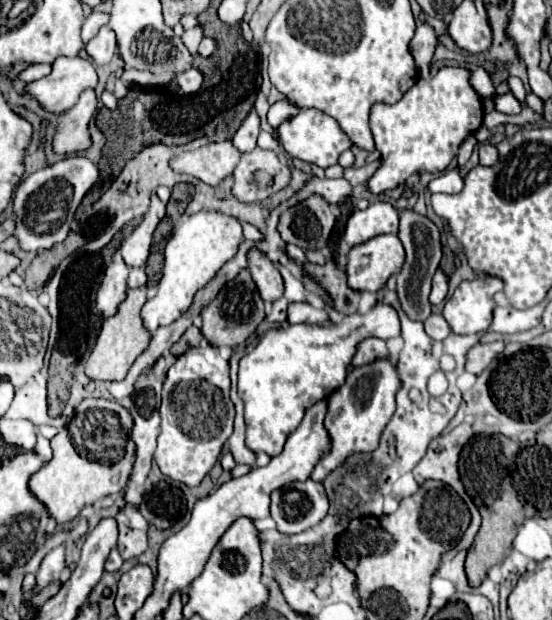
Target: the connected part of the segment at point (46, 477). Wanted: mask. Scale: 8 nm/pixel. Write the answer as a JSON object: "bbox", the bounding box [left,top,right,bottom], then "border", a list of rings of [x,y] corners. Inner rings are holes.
{"bbox":[28,430,134,524],"border":[[[60,430],[50,440],[50,446],[52,446],[52,458],[48,462],[44,462],[44,466],[36,474],[32,474],[32,478],[28,482],[28,490],[32,490],[32,494],[38,502],[44,502],[46,510],[52,514],[52,518],[58,524],[72,522],[80,514],[82,508],[92,506],[96,500],[102,500],[104,496],[116,494],[126,488],[130,470],[132,470],[132,462],[134,462],[134,442],[132,440],[128,440],[124,458],[112,466],[104,466],[104,464],[78,456],[68,430]]]}

